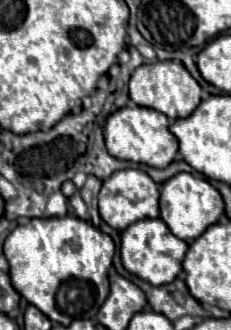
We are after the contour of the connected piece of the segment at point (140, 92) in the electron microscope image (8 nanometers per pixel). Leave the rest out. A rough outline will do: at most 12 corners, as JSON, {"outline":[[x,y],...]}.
{"outline":[[182,62],[142,64],[130,78],[138,106],[172,122],[196,110],[202,88]]}

